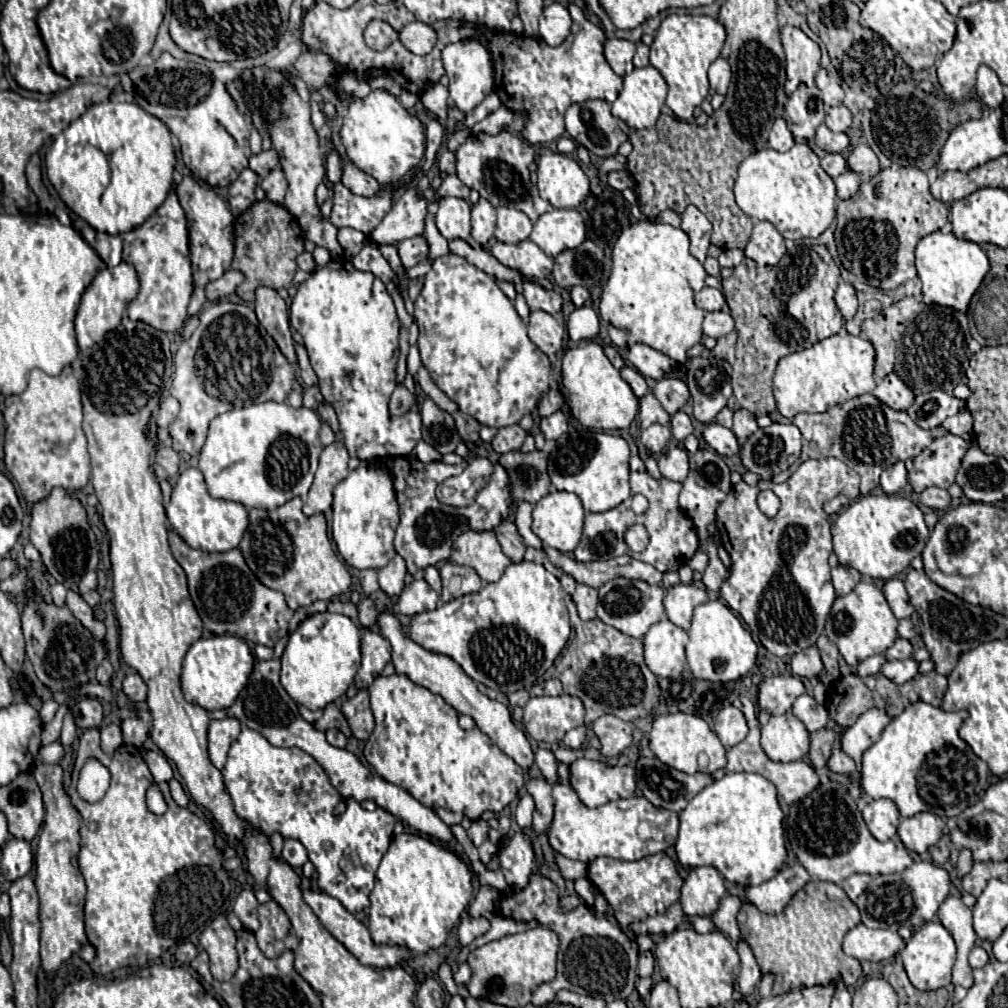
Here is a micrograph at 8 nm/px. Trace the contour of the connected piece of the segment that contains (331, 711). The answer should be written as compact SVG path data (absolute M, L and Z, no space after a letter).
M334 703L326 705L324 715L322 715L322 717L320 717L320 719L314 723L314 727L316 727L318 731L326 731L326 729L330 729L330 727L336 727L336 729L340 729L342 733L346 733L346 737L348 737L348 739L352 737L346 717L342 717L342 711L340 711L340 709L338 709Z

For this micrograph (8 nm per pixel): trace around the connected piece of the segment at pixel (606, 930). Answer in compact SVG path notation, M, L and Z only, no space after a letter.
M534 873L526 887L518 891L502 891L494 915L502 915L514 921L532 921L536 919L542 927L552 929L560 939L560 951L558 951L558 975L552 983L544 983L534 993L532 1003L536 1007L550 1005L556 991L568 989L574 993L590 995L590 997L602 997L604 1001L616 1001L616 999L628 999L628 995L634 991L636 983L636 959L638 959L638 945L628 941L628 937L622 933L618 925L612 925L608 919L598 919L592 909L586 905L578 905L576 909L562 913L558 909L558 887L544 875Z

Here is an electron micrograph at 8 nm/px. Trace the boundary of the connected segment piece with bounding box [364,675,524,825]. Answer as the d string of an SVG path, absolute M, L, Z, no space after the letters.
M380 675L368 691L376 727L366 741L364 757L380 777L406 789L414 799L434 809L446 825L458 825L464 817L476 821L484 811L500 813L524 787L524 769L502 753L498 745L494 745L494 741L478 727L464 731L458 725L458 711L452 709L440 695L432 695L428 689L414 685L406 675Z

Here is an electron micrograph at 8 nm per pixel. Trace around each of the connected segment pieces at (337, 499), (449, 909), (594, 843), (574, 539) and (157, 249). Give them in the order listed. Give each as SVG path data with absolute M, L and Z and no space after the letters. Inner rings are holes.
M362 461L358 469L340 481L334 489L332 503L332 539L350 567L380 569L394 555L394 531L398 527L398 503L392 487L392 477L378 469L374 461Z
M396 835L378 867L376 885L370 895L370 935L376 943L398 945L410 953L438 949L460 923L470 897L472 877L464 861L420 835Z
M554 787L552 797L554 797L554 819L546 835L552 849L568 859L588 863L600 855L606 855L614 859L636 861L646 855L664 851L668 845L674 843L674 837L678 833L678 815L674 811L656 809L644 797L612 801L598 809L588 809L578 799L572 787ZM644 833L648 833L650 839L644 839Z
M552 491L534 505L532 531L546 547L572 553L578 547L584 523L584 509L574 493Z
M174 191L144 225L118 235L98 233L94 249L110 269L121 262L134 265L140 291L138 297L128 305L128 315L132 321L144 321L166 333L176 333L182 329L186 321L186 307L192 295L192 271L186 217Z

